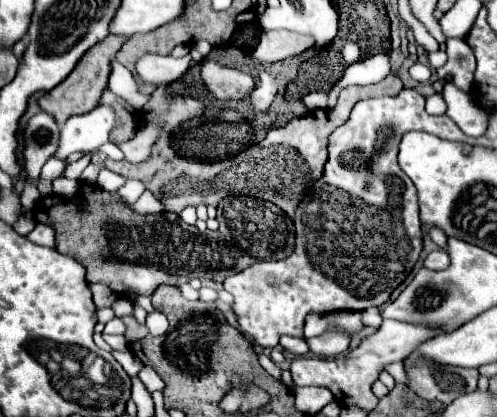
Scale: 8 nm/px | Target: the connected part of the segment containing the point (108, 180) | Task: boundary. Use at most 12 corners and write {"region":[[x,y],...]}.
{"region":[[102,169],[96,185],[114,191],[126,181],[116,173]]}

